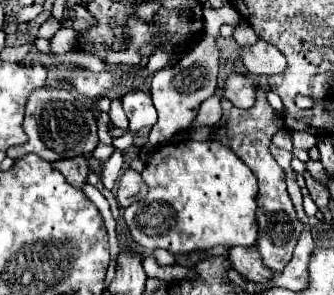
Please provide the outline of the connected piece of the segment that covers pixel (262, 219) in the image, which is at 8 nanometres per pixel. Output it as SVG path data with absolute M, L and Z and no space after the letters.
M258 89L256 107L250 107L246 110L236 108L226 98L222 98L222 106L226 106L224 112L232 112L232 118L228 118L226 121L226 133L222 131L222 139L226 139L226 135L228 135L228 147L252 169L252 173L256 175L258 185L260 185L258 213L256 213L256 219L258 219L256 247L262 255L264 265L268 265L274 271L282 271L288 265L288 261L292 259L292 251L294 251L294 245L296 245L298 235L302 231L302 223L298 221L294 205L292 205L290 195L286 191L284 169L270 155L270 139L282 125L280 115L268 105L264 89Z

